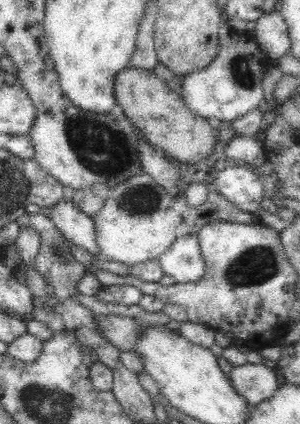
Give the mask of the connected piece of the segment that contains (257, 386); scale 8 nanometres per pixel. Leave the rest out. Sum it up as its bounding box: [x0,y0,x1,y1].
[229,362,280,407]

